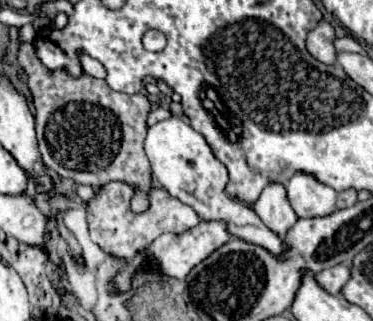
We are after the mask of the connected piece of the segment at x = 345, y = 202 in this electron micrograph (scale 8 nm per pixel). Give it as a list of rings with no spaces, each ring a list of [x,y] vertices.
[[[343,190],[337,194],[337,208],[349,208],[357,202],[357,192],[355,190]]]

